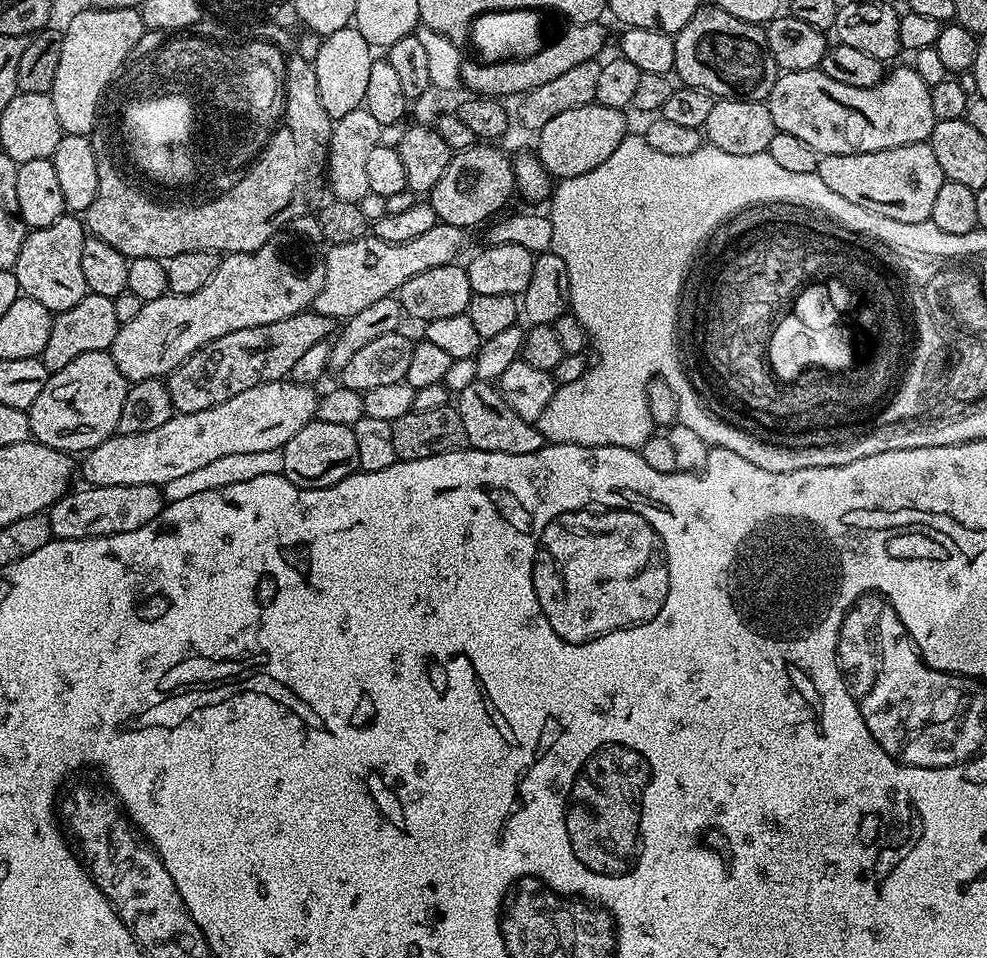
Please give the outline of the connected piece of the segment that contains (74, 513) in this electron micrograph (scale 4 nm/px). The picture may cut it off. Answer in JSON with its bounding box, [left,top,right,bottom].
[46,484,166,540]

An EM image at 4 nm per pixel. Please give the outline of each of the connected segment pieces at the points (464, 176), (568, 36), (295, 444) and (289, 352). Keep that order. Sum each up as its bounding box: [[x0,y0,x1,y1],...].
[[430,142,516,230],[479,22,608,98],[279,419,357,488],[167,310,333,413]]

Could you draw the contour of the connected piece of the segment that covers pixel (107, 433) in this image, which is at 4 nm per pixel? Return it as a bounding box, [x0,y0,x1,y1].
[27,351,130,454]

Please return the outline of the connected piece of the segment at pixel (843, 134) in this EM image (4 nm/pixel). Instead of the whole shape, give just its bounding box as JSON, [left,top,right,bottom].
[766,66,937,156]

